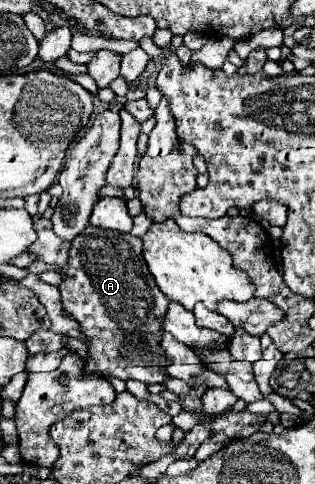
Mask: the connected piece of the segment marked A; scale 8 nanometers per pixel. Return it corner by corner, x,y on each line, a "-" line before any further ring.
87,225
85,231
71,241
67,271
65,279
59,285
59,293
65,313
77,319
81,323
81,331
89,337
89,359
85,361
85,371
103,377
113,375
123,381
137,379
143,383
161,383
163,379
167,379
165,365
169,365
169,361
159,347
159,335
163,329
161,323
169,299
159,291
153,275
147,269
139,237

